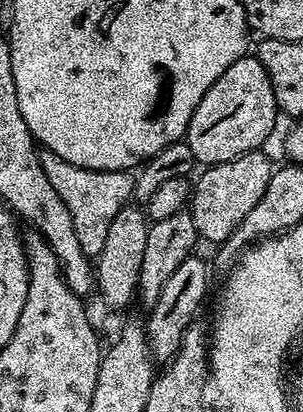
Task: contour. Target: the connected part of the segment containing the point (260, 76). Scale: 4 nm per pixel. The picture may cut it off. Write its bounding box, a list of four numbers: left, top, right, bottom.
[184,56,278,167]

